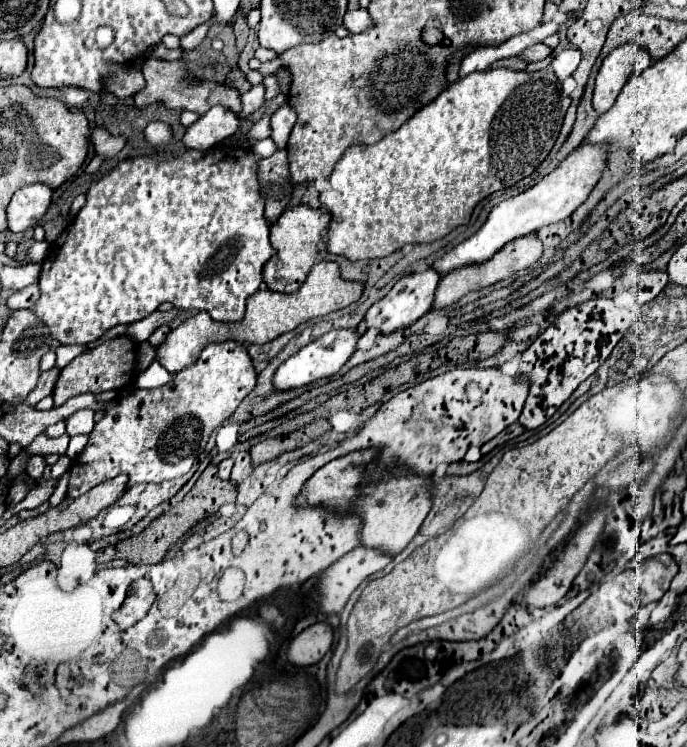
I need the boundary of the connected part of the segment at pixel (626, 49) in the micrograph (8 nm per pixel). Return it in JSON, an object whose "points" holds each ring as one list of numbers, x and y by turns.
{"points":[[625,43,617,47,603,59,603,65,595,79,595,93,593,93,593,109,597,113,605,113,615,103,617,95,621,93,623,85,631,75,645,71,651,65,651,55,643,47,635,43]]}

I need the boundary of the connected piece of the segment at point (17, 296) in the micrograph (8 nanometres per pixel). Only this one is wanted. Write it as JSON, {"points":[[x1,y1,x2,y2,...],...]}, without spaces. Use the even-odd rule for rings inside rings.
{"points":[[37,283,27,285,27,287,19,289,19,291,15,291,15,293,7,299,7,307,9,307,9,309,31,309,33,303,37,301,37,295,39,295]]}

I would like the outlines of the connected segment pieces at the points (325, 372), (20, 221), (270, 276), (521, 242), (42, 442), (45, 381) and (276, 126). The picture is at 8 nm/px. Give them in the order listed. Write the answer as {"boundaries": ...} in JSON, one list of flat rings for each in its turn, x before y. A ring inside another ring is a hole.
{"boundaries":[[[339,329,339,331,329,331,323,337,311,341,301,351,297,351,293,357,289,357,283,365,279,365,279,369,273,375,273,389,289,391,289,389,297,389,297,387,335,375,345,365,345,361,353,355,357,339,359,339,359,333,355,329]],[[41,183,19,189,7,207,9,231,21,233,29,227,35,227,45,215,51,203,51,195,53,191,49,187,43,187]],[[297,205,279,215,279,219,271,225,271,245,277,253,263,267,263,281,271,291,293,293,303,285,307,273,317,261,317,243,321,241,321,231,329,227,329,221,331,213,325,209,311,209,307,205]],[[527,235,525,239,517,239,517,243,509,243,509,247,503,247,497,253,497,257,489,259,489,263,485,263,483,267,465,267,465,271,453,271,453,275,445,275,445,279,439,281,439,287,435,291,435,301,433,301,431,309,445,309,451,303,457,303,461,297,465,297,471,291,491,287,491,285,515,275,517,271,523,271,523,269,531,267,541,257,543,257,543,245,535,235]],[[45,435,35,437,29,445,27,445,27,455,67,455,67,445,69,445,69,435,61,435,57,439,49,439]],[[55,367,49,369,49,371,45,371,45,373,41,373,41,375,39,375,39,381,37,381,37,385,35,385,35,389,27,395,27,405,33,407,33,405,35,405,37,401,41,401,43,397,51,395,57,377,59,377,59,369,55,369]],[[285,103,271,117,271,139,275,141,277,149,287,147,287,139,289,139,289,133,293,129,293,125,295,125,295,111]]]}

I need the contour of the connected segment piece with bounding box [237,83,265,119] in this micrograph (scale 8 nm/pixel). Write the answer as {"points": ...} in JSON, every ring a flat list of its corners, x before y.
{"points":[[263,83,253,85,247,93,243,93,243,95,241,95,241,111,239,111,237,117,239,117,239,119,245,119,247,115,255,113,255,111,265,103,263,95,265,95,265,87,263,87]]}

